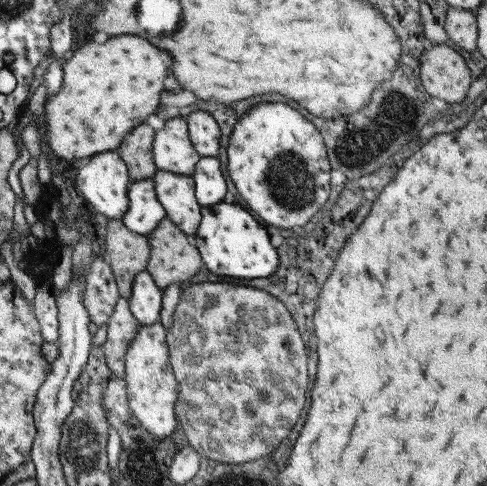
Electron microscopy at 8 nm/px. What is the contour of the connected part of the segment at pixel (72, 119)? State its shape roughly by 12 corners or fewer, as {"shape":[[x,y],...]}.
{"shape":[[85,43],[46,104],[70,161],[118,150],[158,112],[170,54]]}

